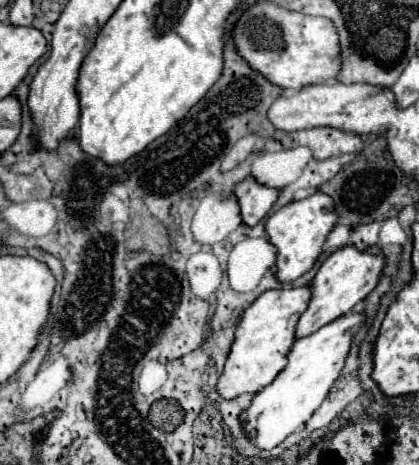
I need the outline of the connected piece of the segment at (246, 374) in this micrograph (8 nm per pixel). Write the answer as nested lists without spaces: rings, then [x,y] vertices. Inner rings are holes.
[[[311,286],[299,288],[279,288],[263,292],[243,314],[241,324],[235,330],[235,342],[227,358],[225,370],[217,382],[217,390],[223,398],[235,398],[243,392],[259,392],[275,380],[275,376],[287,366],[287,352],[295,344],[295,324],[299,316],[307,310],[307,300],[311,300]]]

